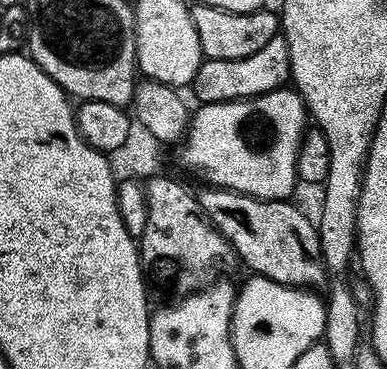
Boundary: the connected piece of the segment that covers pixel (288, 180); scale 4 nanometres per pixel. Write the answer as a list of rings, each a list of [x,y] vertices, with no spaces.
[[[289,87],[267,91],[242,101],[211,101],[192,114],[189,127],[180,142],[181,165],[194,173],[206,186],[257,197],[260,200],[284,201],[292,198],[293,184],[298,184],[297,156],[307,132],[307,110],[300,93]]]

